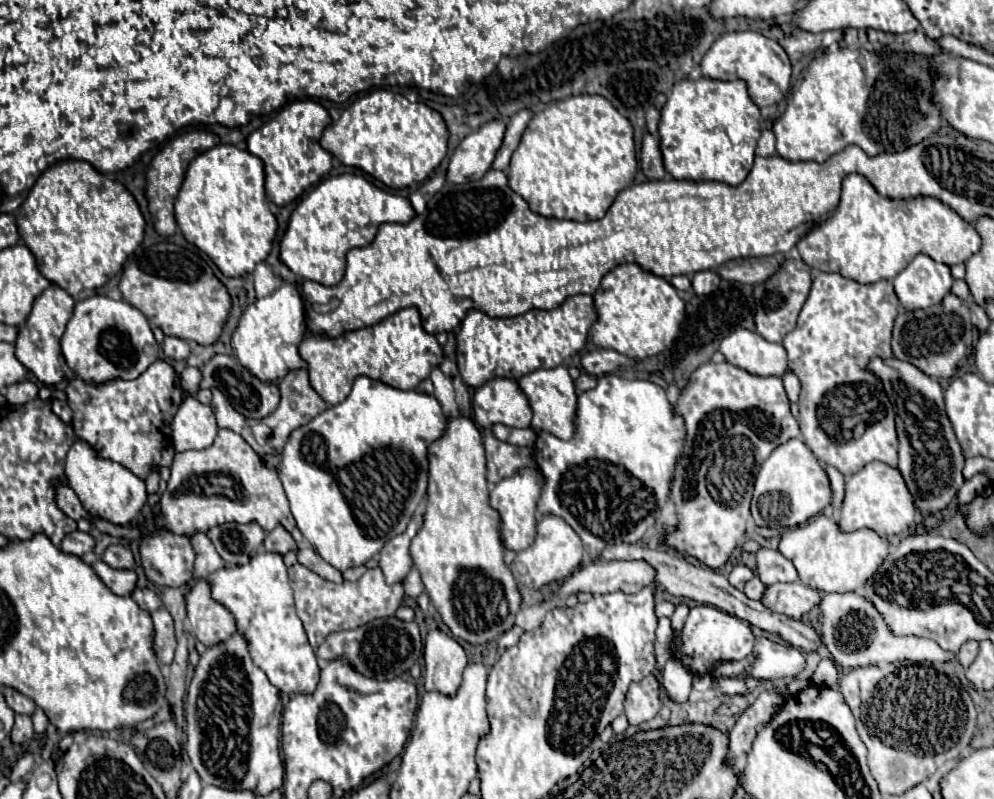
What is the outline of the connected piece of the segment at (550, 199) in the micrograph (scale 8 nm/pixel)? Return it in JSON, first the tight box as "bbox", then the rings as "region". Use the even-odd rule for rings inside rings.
{"bbox":[509,96,637,220],"region":[[[569,96],[537,112],[523,132],[519,148],[509,166],[509,186],[521,194],[533,212],[565,220],[599,220],[611,208],[617,194],[625,190],[637,174],[633,126],[603,96]]]}

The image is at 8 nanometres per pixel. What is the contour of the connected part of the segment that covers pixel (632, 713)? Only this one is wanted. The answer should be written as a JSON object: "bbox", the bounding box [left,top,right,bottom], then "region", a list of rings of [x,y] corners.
{"bbox":[623,674,661,726],"region":[[[649,674],[643,680],[633,682],[629,686],[629,692],[623,702],[629,724],[637,726],[645,720],[651,720],[659,712],[659,708],[661,708],[659,690],[661,690],[661,684],[655,678],[655,674]]]}

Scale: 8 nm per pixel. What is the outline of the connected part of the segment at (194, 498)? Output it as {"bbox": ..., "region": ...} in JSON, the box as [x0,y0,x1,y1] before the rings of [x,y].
{"bbox":[57,430,295,540],"region":[[[219,430],[215,442],[205,450],[189,450],[175,454],[173,464],[167,488],[163,490],[159,500],[159,510],[155,510],[153,516],[143,524],[115,526],[111,522],[103,522],[101,518],[91,518],[69,486],[57,486],[57,506],[73,520],[85,518],[99,532],[127,540],[141,538],[141,534],[153,534],[159,528],[191,538],[193,534],[207,532],[213,526],[221,526],[227,522],[247,524],[253,520],[259,522],[265,532],[273,530],[277,524],[285,526],[289,532],[295,528],[295,520],[291,516],[289,502],[277,476],[277,470],[269,470],[263,460],[253,452],[253,448],[233,430]]]}

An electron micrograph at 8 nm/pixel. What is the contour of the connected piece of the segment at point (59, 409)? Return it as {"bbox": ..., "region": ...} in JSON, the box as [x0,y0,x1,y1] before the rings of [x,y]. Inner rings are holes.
{"bbox":[53,401,73,425],"region":[[[61,401],[61,406],[60,403],[53,403],[53,412],[63,420],[66,424],[71,425],[71,420],[73,418],[73,412],[69,408],[68,404],[64,401]]]}

